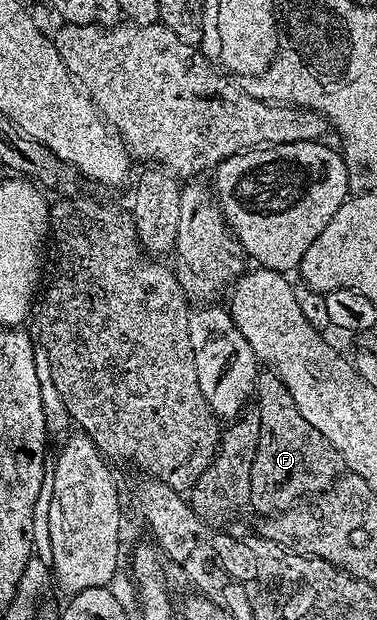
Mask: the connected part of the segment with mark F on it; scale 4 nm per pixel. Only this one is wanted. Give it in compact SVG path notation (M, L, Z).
M267 369L258 376L253 399L259 402L259 440L251 466L255 504L265 511L276 510L281 514L304 497L314 497L334 487L336 479L345 471L341 453L301 417L301 409L297 409L293 397L289 397L289 389L285 389L274 371Z

